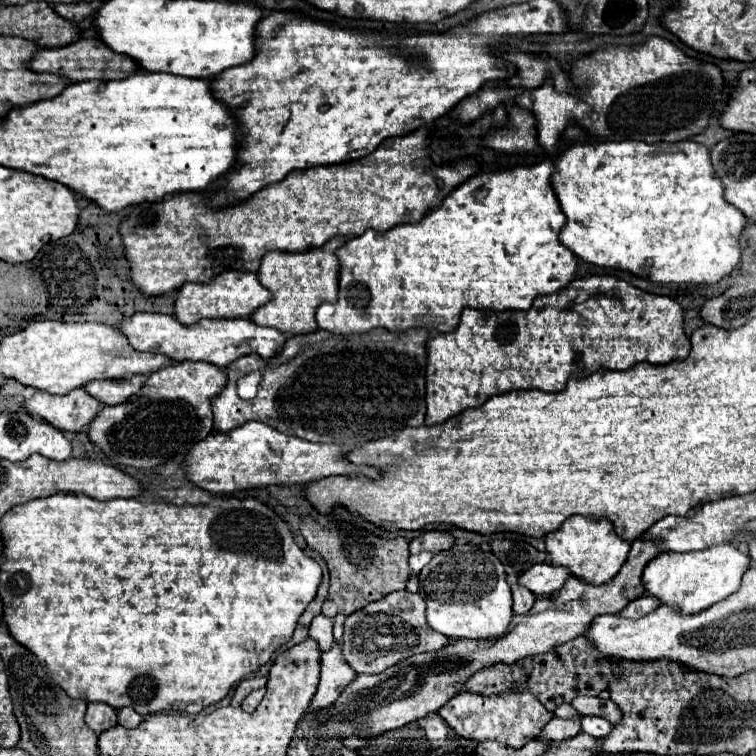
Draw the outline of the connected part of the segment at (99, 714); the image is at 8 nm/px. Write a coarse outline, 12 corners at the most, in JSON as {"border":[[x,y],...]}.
{"border":[[89,702],[85,722],[97,734],[117,726],[109,704]]}

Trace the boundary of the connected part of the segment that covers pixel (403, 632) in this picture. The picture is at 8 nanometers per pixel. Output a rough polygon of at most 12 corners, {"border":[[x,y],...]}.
{"border":[[399,590],[347,616],[343,656],[379,674],[455,642]]}

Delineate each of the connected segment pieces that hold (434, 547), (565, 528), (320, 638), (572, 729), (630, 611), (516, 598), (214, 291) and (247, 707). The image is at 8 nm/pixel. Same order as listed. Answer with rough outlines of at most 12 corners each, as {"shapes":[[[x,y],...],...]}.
{"shapes":[[[425,530],[411,540],[411,554],[441,552],[455,544],[445,530]],[[567,518],[545,536],[551,562],[609,582],[631,544],[605,518]],[[315,616],[309,636],[325,652],[335,642],[333,620]],[[553,718],[537,742],[573,738],[581,724]],[[641,596],[629,602],[621,616],[641,618],[661,602],[655,596]],[[513,584],[513,612],[529,612],[535,594]],[[255,272],[183,284],[175,318],[249,316],[271,300]],[[253,690],[243,700],[241,710],[253,712],[265,696],[265,690]]]}

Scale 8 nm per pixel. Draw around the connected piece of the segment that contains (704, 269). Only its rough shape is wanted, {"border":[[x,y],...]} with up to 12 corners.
{"border":[[573,144],[559,240],[715,284],[747,218],[705,144]]}

